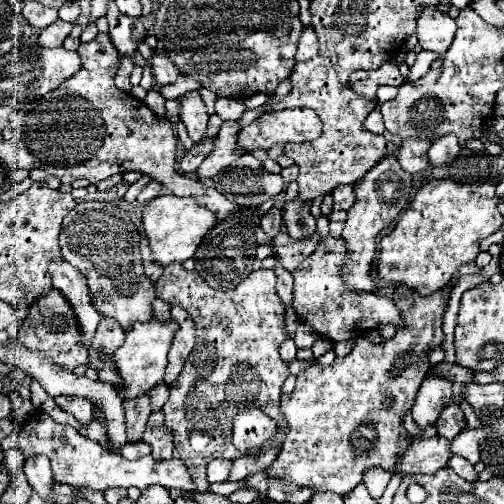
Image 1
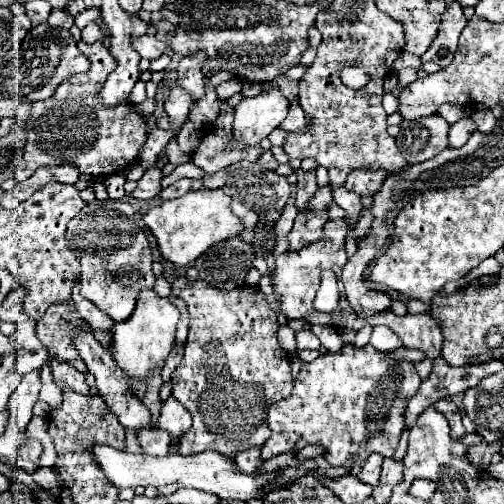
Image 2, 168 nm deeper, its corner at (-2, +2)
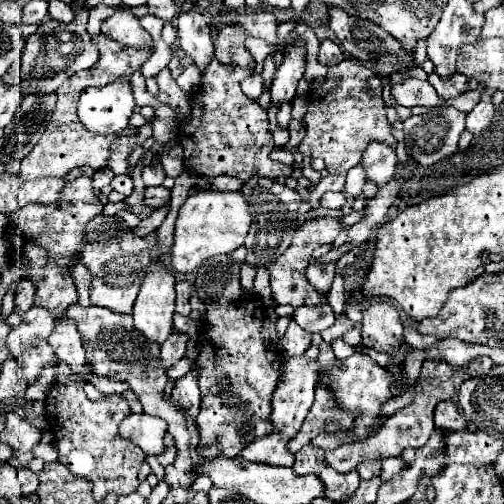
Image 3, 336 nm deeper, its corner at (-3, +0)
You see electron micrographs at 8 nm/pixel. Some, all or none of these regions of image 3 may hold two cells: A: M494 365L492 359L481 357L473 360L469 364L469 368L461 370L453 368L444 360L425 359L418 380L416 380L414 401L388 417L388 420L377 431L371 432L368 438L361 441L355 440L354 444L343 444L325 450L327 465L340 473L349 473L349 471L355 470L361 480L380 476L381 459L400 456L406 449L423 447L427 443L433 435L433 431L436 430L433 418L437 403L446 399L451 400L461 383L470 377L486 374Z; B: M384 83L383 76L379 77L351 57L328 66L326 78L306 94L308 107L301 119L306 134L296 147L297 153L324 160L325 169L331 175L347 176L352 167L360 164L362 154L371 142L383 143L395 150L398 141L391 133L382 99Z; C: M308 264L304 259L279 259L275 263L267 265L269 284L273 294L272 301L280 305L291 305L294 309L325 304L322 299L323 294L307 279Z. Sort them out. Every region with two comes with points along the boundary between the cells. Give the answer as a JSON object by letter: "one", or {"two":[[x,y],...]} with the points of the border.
{"A":{"two":[[380,459],[377,457],[365,458],[355,469]]},"B":"one","C":"one"}

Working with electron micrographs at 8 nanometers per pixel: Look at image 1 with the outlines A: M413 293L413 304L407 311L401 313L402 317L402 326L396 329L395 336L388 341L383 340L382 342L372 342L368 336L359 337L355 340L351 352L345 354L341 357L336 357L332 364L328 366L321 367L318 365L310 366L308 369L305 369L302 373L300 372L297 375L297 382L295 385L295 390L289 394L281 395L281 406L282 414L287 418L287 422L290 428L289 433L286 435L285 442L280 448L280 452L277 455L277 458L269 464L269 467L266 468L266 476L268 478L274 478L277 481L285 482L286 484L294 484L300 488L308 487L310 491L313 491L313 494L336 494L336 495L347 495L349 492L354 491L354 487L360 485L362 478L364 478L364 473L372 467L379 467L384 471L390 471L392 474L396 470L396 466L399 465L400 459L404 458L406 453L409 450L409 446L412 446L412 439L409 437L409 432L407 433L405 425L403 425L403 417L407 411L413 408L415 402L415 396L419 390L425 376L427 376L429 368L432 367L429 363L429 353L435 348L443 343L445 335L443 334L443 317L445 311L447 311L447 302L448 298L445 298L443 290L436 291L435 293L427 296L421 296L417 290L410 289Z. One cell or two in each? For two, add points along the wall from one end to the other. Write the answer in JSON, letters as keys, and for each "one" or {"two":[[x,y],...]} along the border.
{"A":"one"}

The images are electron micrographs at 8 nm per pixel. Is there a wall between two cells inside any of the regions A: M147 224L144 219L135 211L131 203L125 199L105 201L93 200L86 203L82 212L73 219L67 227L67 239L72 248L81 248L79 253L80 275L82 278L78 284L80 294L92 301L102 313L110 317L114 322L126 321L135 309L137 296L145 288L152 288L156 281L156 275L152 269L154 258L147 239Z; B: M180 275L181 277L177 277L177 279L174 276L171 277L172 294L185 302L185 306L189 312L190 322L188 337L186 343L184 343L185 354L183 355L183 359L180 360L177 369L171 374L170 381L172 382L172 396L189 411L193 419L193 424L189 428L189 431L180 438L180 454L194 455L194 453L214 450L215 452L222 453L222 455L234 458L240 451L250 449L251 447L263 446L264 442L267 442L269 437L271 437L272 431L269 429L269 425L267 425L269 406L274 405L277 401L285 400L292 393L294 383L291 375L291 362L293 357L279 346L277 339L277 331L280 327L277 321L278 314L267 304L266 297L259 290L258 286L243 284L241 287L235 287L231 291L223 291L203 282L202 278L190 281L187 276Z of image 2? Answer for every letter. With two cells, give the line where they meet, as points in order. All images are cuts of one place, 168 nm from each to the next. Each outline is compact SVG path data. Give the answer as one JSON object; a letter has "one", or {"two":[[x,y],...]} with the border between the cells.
{"A":"one","B":"one"}

